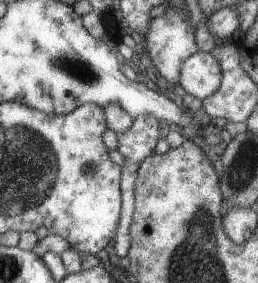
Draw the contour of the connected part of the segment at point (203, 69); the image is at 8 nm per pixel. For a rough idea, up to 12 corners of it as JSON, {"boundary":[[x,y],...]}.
{"boundary":[[198,50],[180,63],[178,85],[198,99],[220,85],[220,67]]}

